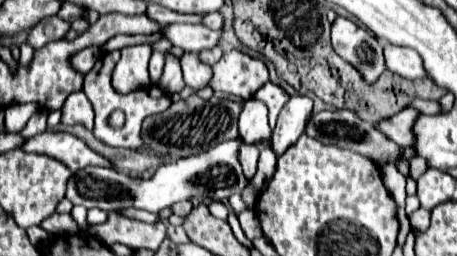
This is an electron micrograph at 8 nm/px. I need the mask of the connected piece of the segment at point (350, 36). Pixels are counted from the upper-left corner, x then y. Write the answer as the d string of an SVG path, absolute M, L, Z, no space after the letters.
M338 16L332 22L330 38L334 52L346 62L350 62L356 70L360 70L366 82L374 82L386 68L382 44L378 42L378 38L358 28L352 20Z

